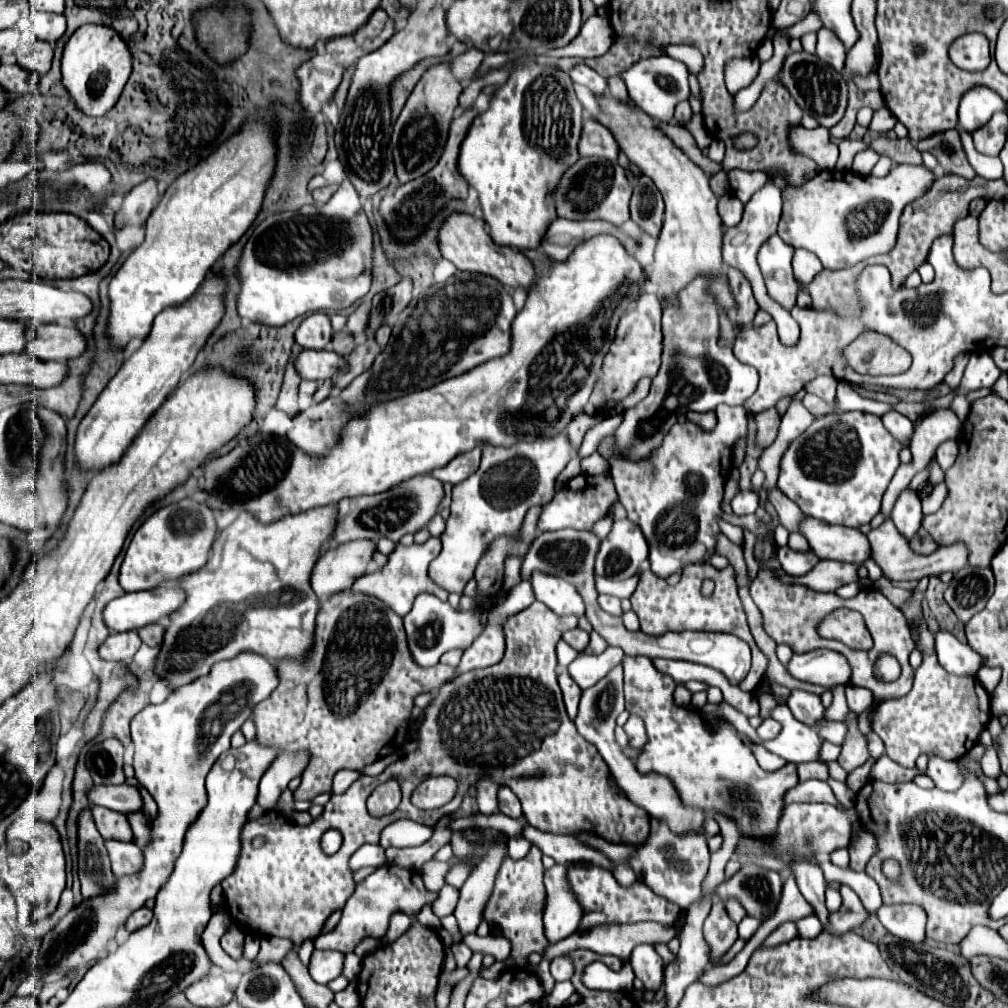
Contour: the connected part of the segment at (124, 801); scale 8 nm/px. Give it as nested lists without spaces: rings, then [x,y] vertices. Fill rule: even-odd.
[[[97,785],[89,791],[89,799],[95,805],[119,811],[119,813],[135,813],[143,809],[143,799],[139,795],[139,789],[133,785],[115,785],[115,787],[103,787]]]

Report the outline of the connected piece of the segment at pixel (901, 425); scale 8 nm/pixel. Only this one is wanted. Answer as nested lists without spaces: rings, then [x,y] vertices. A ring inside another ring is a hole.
[[[889,411],[881,417],[881,421],[895,439],[901,439],[901,443],[905,443],[905,445],[909,443],[911,435],[913,435],[913,423],[905,415],[901,415],[897,411]]]

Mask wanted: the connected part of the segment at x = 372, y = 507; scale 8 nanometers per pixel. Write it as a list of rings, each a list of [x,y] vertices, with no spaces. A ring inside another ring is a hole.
[[[427,473],[415,475],[415,479],[407,479],[407,483],[399,483],[399,487],[391,487],[391,491],[383,491],[379,495],[357,495],[355,499],[341,499],[333,545],[341,545],[353,539],[379,541],[381,537],[397,543],[403,535],[415,535],[417,531],[425,529],[437,515],[443,497],[443,483]]]

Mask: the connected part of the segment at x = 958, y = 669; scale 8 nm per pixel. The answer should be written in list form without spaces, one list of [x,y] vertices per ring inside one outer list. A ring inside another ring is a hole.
[[[941,629],[935,633],[935,647],[939,663],[953,675],[977,675],[977,671],[983,667],[983,657],[967,643],[957,641],[949,631]]]

